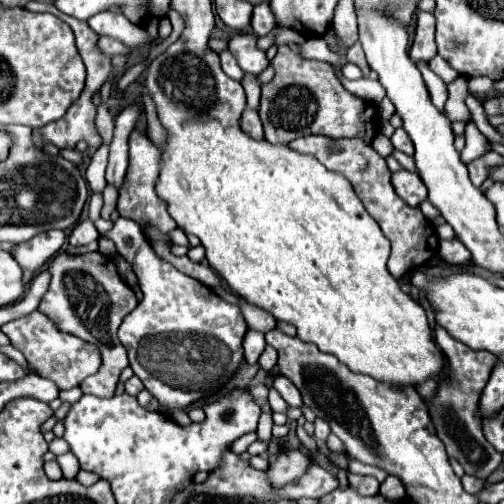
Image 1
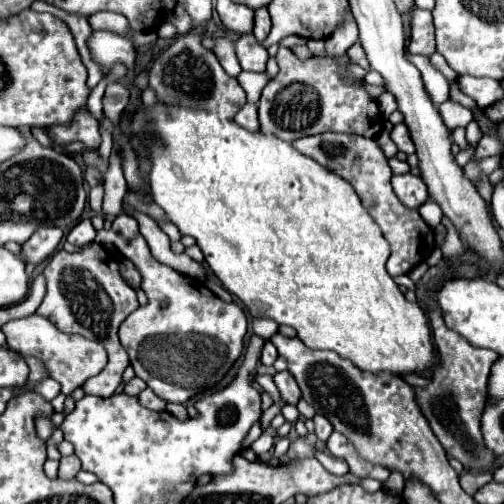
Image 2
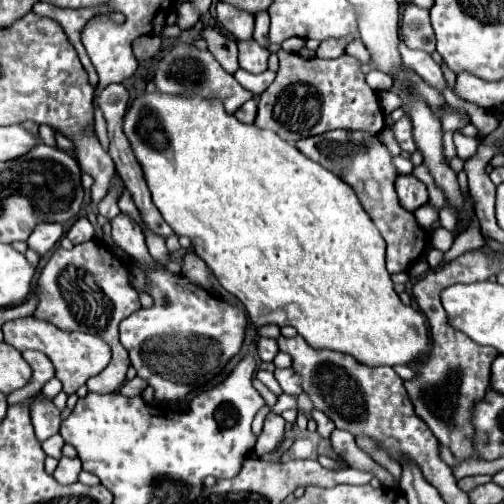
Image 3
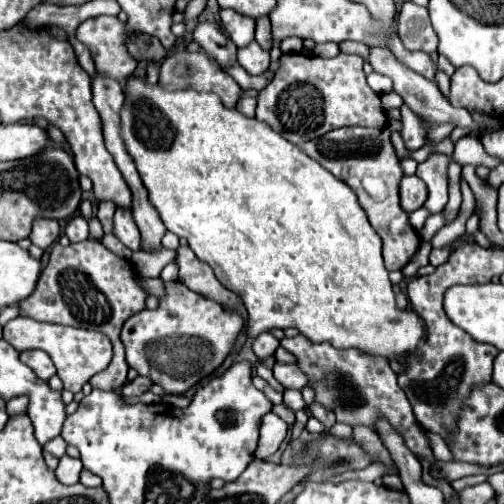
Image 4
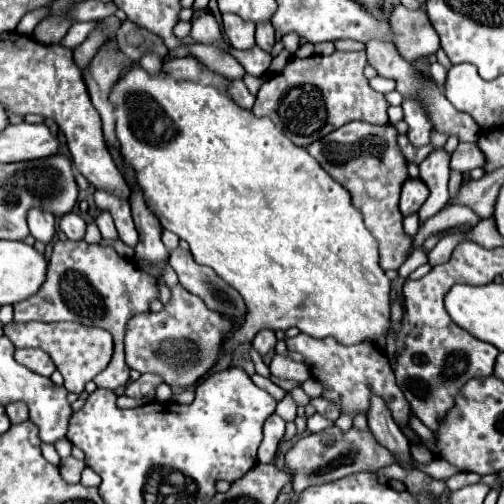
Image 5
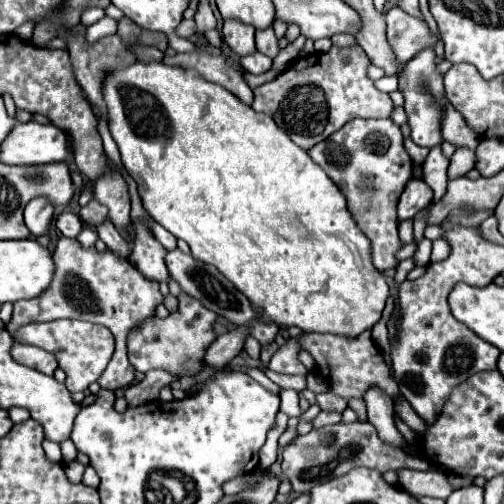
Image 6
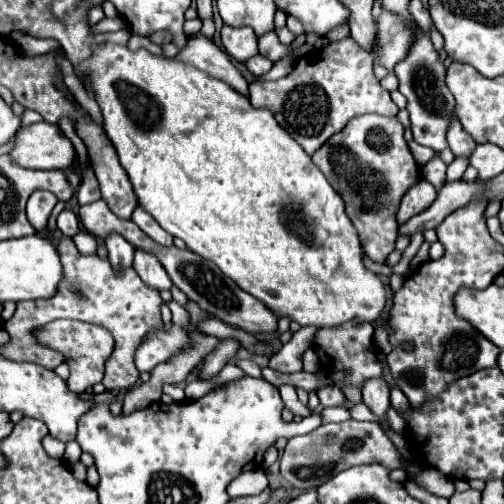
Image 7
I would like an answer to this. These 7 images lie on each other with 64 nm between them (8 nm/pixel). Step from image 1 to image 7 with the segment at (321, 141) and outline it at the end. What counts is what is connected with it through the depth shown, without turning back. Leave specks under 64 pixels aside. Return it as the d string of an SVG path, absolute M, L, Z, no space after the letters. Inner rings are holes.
M380 114L356 116L342 132L334 134L324 144L312 160L332 188L342 196L346 214L360 236L364 254L368 254L374 262L384 264L398 238L396 212L400 200L408 188L422 180L418 164L404 140L404 126L398 118Z

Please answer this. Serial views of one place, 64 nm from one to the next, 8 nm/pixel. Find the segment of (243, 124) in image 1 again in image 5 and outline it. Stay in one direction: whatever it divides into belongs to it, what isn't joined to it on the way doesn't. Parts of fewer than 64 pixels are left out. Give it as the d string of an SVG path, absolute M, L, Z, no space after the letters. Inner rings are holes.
M230 80L230 86L228 86L228 94L232 96L232 100L236 104L240 104L242 108L252 108L254 104L254 96L248 92L248 88L244 86L242 80Z

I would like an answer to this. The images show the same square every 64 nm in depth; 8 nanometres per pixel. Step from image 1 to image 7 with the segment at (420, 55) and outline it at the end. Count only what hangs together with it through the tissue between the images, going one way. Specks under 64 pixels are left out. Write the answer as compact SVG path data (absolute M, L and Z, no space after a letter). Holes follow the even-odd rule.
M382 12L376 20L376 44L374 62L392 70L406 54L412 44L410 24L392 16L392 12Z

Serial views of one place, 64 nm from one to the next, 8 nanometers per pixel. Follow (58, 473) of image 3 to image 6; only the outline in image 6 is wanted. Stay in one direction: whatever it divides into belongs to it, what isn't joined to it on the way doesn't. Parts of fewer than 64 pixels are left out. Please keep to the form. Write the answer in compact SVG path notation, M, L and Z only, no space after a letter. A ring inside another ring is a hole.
M78 460L64 464L64 470L66 470L66 476L68 476L68 478L72 478L74 482L80 482L80 480L82 480L82 474L84 474L84 466L82 466Z

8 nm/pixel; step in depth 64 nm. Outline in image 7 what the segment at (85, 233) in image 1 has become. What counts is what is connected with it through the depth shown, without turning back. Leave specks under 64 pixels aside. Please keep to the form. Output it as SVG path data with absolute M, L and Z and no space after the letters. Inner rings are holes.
M64 210L60 212L58 216L58 230L64 234L64 236L76 236L80 232L80 222L78 222L78 216L72 212L72 210Z

